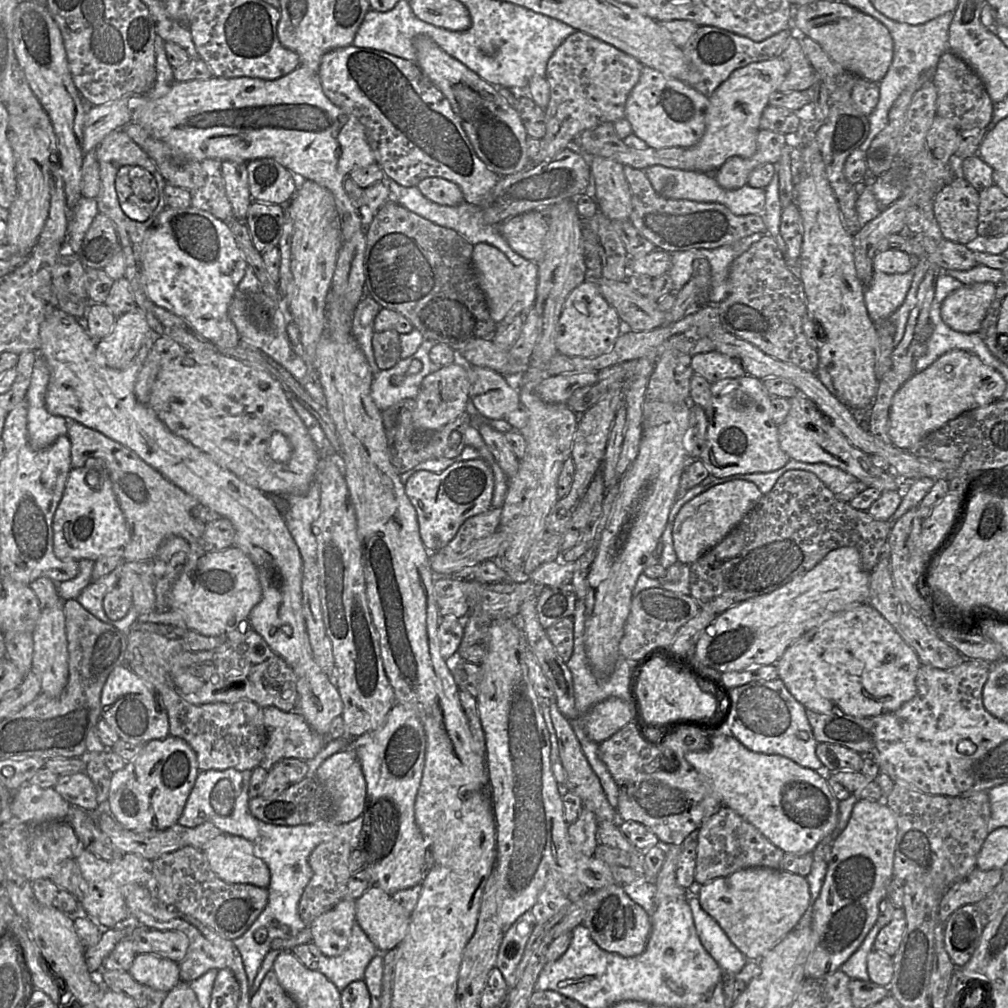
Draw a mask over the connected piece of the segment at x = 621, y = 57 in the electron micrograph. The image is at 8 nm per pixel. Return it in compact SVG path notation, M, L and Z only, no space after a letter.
M576 31L568 36L547 63L545 78L550 98L544 108L546 134L538 154L525 169L572 147L581 132L624 118L628 96L638 83L642 69L643 65L632 56L587 33Z

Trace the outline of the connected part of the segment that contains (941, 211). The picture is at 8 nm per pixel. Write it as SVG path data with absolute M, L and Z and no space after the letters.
M961 176L936 193L933 213L943 238L961 244L978 238L979 200L979 191Z

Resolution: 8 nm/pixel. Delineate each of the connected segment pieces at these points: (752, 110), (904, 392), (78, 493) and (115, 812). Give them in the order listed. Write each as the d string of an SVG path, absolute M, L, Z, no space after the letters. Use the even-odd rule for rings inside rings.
M782 57L765 60L765 61L760 61L760 62L754 62L754 63L748 64L748 65L732 72L732 74L729 76L729 78L725 82L723 82L715 90L715 92L709 97L709 105L706 110L706 130L705 130L703 137L698 142L698 144L696 144L695 146L690 147L690 148L685 148L687 160L694 161L694 170L691 170L691 171L698 171L698 172L702 172L702 173L706 173L706 174L714 174L714 177L715 177L715 172L728 159L735 157L735 156L739 156L742 158L749 158L755 154L755 152L757 150L757 135L758 135L759 130L761 129L760 128L760 120L761 120L762 114L763 114L764 110L766 109L766 107L768 105L770 105L769 104L770 96L776 91L779 92L779 90L778 90L779 86L785 79L786 74L787 74L786 62L783 60Z
M951 350L920 373L914 373L895 394L889 413L892 443L910 450L928 434L940 429L966 411L1002 398L1007 382L994 368L963 350Z
M78 467L78 468L72 468L69 472L65 489L63 492L63 496L61 498L61 501L59 502L59 505L55 511L54 517L53 517L53 550L54 554L57 558L62 560L81 560L81 559L91 559L93 561L97 560L99 557L107 555L107 554L115 554L119 553L119 550L123 550L123 548L126 546L126 544L130 540L130 531L129 527L127 525L127 521L125 519L124 513L121 509L121 506L118 502L118 499L116 497L116 494L113 489L113 484L110 479L109 473L106 468L103 468L103 471L90 471L87 475L85 473L85 470L87 470L87 467Z
M172 735L151 740L134 759L127 762L125 767L112 774L106 810L129 830L164 830L177 823L199 772L197 755L185 740Z

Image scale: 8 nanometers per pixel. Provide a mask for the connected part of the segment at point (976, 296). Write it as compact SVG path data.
M985 282L963 285L953 291L943 303L942 317L945 323L959 332L979 332L996 290L997 285Z

